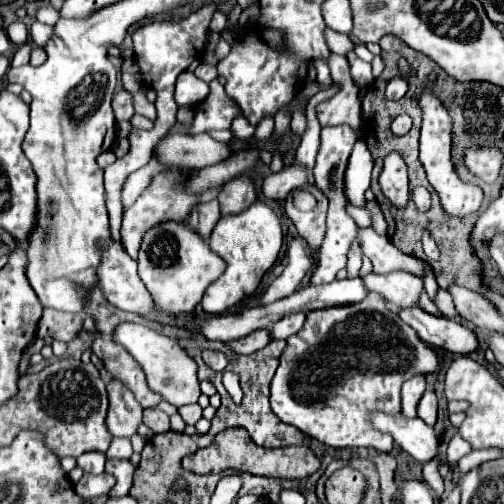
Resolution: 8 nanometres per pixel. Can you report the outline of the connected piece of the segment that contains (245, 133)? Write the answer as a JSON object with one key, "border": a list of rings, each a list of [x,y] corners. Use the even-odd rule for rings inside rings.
{"border":[[[237,116],[237,118],[233,120],[231,130],[233,130],[233,134],[235,134],[237,138],[245,138],[245,140],[249,140],[249,138],[255,134],[255,126],[249,124],[243,116]]]}

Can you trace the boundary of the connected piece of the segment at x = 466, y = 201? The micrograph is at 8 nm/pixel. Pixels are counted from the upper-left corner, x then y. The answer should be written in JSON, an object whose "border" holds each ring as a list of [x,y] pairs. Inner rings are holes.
{"border":[[[423,92],[419,96],[419,110],[421,110],[421,138],[419,138],[419,160],[425,166],[427,180],[437,190],[441,204],[445,212],[449,214],[473,214],[479,210],[479,204],[483,200],[483,192],[479,186],[461,182],[455,174],[455,168],[451,164],[451,134],[453,134],[453,120],[449,116],[447,106],[443,100],[437,98],[433,92]]]}

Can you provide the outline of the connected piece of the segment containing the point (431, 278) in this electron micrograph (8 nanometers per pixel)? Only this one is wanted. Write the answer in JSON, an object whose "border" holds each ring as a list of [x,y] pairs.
{"border":[[[425,262],[425,274],[421,276],[421,280],[423,280],[423,286],[425,286],[425,290],[427,290],[427,294],[431,296],[431,300],[435,298],[435,292],[437,292],[437,280],[435,280],[435,274],[433,274],[433,268],[431,268],[431,264],[429,262]]]}

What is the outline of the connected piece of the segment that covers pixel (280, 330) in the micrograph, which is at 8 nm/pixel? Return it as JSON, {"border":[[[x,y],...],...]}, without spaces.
{"border":[[[293,312],[273,324],[273,338],[289,338],[293,332],[299,332],[305,322],[305,312]]]}

